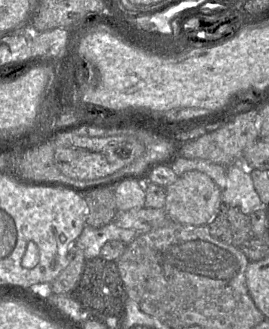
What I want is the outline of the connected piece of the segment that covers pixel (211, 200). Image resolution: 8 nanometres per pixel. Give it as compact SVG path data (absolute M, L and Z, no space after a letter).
M188 171L165 187L164 210L170 221L184 225L203 226L218 214L221 190L206 174Z

